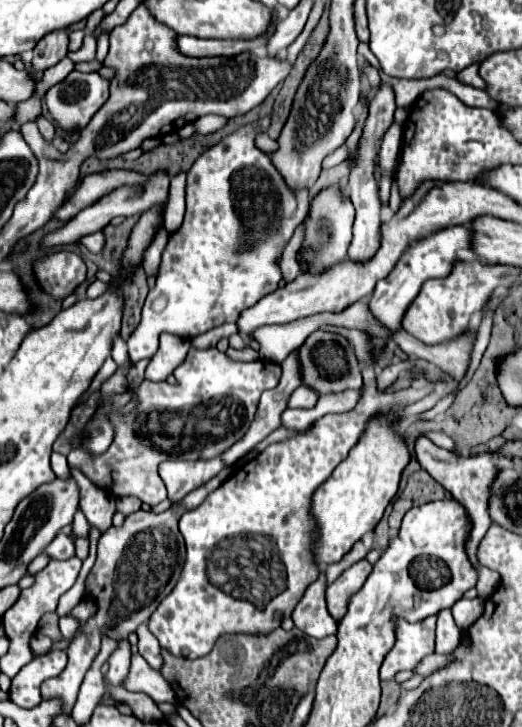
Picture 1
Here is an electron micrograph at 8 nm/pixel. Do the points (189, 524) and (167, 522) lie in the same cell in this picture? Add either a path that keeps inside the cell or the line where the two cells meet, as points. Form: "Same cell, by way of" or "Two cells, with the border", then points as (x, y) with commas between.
Two cells, with the border (179, 578), (186, 560), (186, 546), (183, 535), (178, 527), (179, 520), (185, 512), (198, 508), (205, 501), (205, 498), (224, 482)

